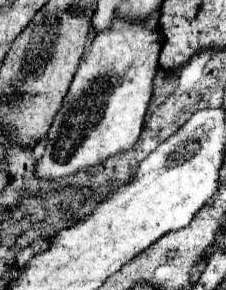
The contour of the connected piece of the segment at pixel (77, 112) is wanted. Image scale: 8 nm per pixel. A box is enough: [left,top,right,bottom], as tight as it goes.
[36,19,162,181]

